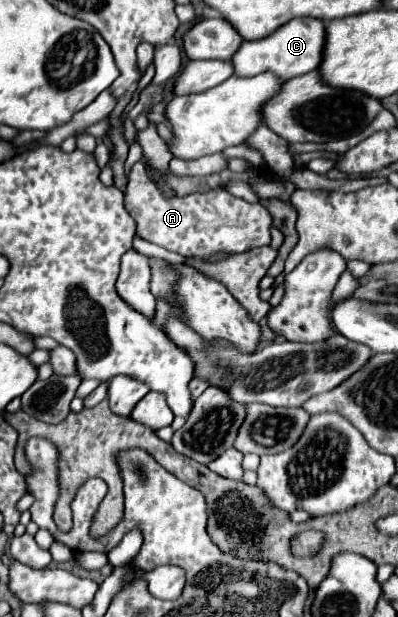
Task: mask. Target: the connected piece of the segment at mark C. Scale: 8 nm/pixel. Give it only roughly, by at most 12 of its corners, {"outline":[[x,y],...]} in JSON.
{"outline":[[299,17],[243,41],[235,75],[287,81],[323,59],[325,21]]}

